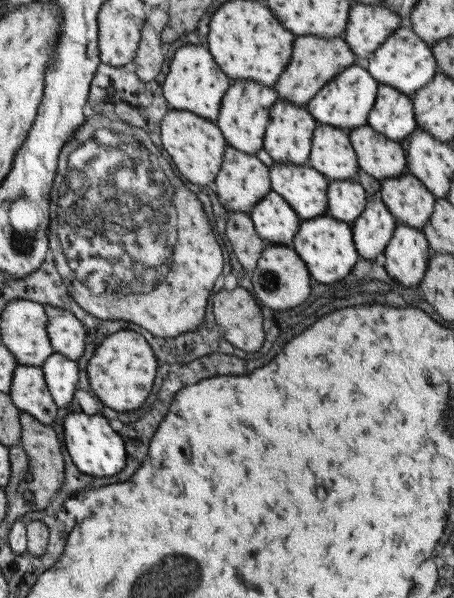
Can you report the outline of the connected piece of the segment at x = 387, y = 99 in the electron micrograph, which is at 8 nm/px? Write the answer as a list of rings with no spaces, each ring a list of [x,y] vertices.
[[[379,84],[367,124],[386,138],[405,143],[409,134],[417,128],[412,97],[392,86]]]

